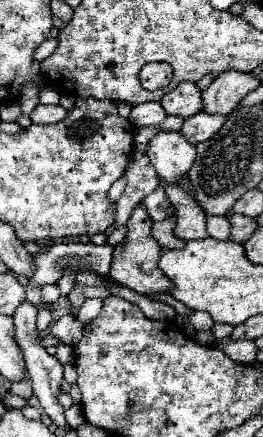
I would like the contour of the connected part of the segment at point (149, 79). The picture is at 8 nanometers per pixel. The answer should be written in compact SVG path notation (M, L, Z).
M162 62L146 64L144 70L140 70L140 84L144 88L166 88L166 84L172 80L172 68Z

